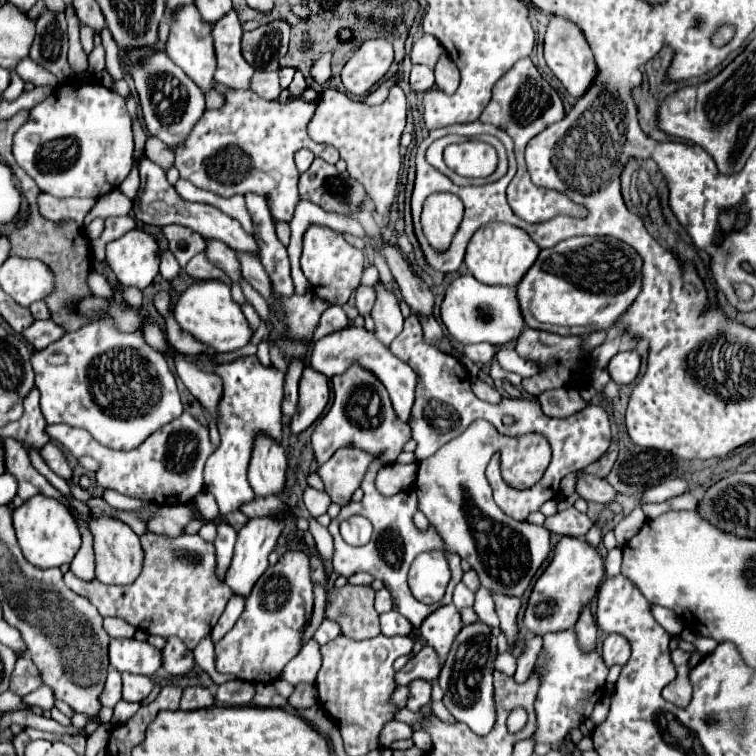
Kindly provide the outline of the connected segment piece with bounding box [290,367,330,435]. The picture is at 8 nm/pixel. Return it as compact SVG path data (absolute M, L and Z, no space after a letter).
M306 367L300 377L298 397L300 399L298 399L296 413L290 419L290 431L294 435L308 429L322 415L330 397L328 379L322 373L314 371L312 367Z

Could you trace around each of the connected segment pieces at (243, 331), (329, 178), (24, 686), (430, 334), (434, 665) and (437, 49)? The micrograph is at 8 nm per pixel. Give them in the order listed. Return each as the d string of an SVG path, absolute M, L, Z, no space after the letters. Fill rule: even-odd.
M214 279L204 283L194 283L186 291L182 291L172 307L172 315L184 331L192 333L198 341L216 349L216 353L228 353L228 351L240 349L252 337L252 329L246 323L240 311L240 305L232 299L230 287Z
M314 159L310 169L300 175L298 193L300 199L340 215L358 213L366 199L364 187L356 179L350 179L348 171L338 173L338 169L324 159Z
M20 657L14 667L12 679L10 679L10 689L18 695L28 695L34 689L38 689L40 685L42 685L40 673L34 667L34 661L30 661L28 657Z
M418 317L424 334L424 339L428 345L436 347L439 351L460 358L462 355L451 344L444 334L440 324L434 317Z
M424 645L422 651L410 659L398 673L396 673L396 683L398 685L408 685L414 679L426 679L426 681L434 681L440 673L440 663L438 663L438 655L430 645Z
M424 35L414 43L410 57L412 57L412 63L434 69L434 63L438 61L438 55L442 53L444 53L444 47L438 43L438 39L434 39L432 35Z

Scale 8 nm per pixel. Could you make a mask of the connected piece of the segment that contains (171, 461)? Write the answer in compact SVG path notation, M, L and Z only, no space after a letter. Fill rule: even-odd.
M182 413L178 419L154 431L138 449L132 451L108 449L98 443L88 431L70 425L48 425L46 433L50 435L50 439L62 443L74 457L90 455L100 461L102 467L96 473L96 481L102 487L114 489L128 497L148 499L156 505L190 503L202 491L202 469L206 459L214 451L208 437L208 429L188 413Z

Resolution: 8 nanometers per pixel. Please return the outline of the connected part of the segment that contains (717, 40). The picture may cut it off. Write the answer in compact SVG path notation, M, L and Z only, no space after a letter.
M730 25L718 27L718 31L714 33L714 45L716 45L716 47L726 45L726 43L732 39L732 35L734 35L734 27L730 27Z

